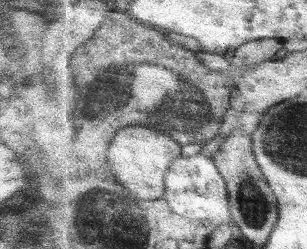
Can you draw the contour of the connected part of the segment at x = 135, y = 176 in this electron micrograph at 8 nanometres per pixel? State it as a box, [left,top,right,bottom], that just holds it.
[109,126,183,200]

